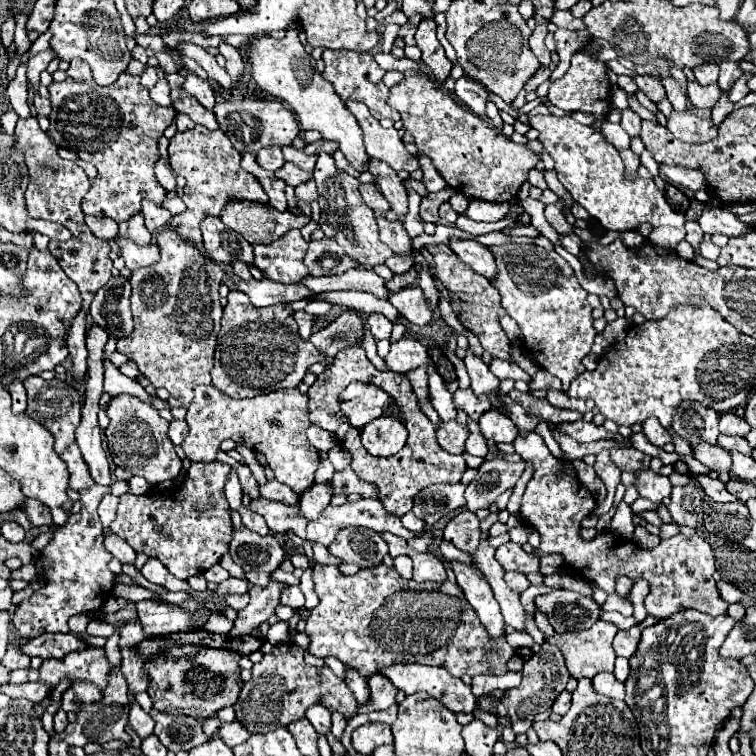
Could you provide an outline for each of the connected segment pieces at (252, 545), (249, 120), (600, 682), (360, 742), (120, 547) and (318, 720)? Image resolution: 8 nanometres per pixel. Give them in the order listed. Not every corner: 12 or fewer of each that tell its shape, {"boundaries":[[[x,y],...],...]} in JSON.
{"boundaries":[[[233,528],[229,554],[243,570],[271,574],[283,548],[249,528]],[[279,100],[213,108],[233,148],[289,146],[299,124]],[[599,672],[593,688],[603,696],[625,698],[623,682],[611,672]],[[363,724],[353,732],[353,748],[371,754],[391,744],[389,724]],[[105,532],[103,544],[119,562],[133,564],[135,552],[117,534]],[[311,706],[305,718],[319,734],[331,728],[331,712],[325,706]]]}

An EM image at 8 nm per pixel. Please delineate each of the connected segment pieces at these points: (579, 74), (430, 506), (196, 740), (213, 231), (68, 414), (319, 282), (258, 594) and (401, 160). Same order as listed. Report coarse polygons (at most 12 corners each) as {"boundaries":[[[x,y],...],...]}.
{"boundaries":[[[589,46],[571,58],[549,102],[565,112],[597,118],[611,110],[607,66]],[[431,484],[411,512],[431,526],[465,506],[463,484]],[[151,710],[155,736],[171,752],[209,740],[191,716]],[[203,218],[207,254],[217,264],[253,264],[253,246],[219,218]],[[23,380],[27,414],[61,454],[75,440],[81,396],[65,382]],[[353,268],[339,276],[307,276],[315,292],[363,290],[387,298],[385,280],[373,270]],[[283,582],[251,586],[229,636],[249,634],[279,604]],[[363,102],[345,106],[363,130],[369,156],[409,174],[419,168],[395,128],[371,116]]]}

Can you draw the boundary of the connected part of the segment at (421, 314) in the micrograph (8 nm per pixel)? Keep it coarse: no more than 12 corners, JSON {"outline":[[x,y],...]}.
{"outline":[[419,284],[389,296],[415,326],[431,322],[431,308]]}

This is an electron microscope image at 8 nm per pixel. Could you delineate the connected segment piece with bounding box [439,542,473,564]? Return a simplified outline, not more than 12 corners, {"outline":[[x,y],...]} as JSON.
{"outline":[[441,542],[439,550],[447,560],[473,564],[467,552],[457,550],[451,542]]}

